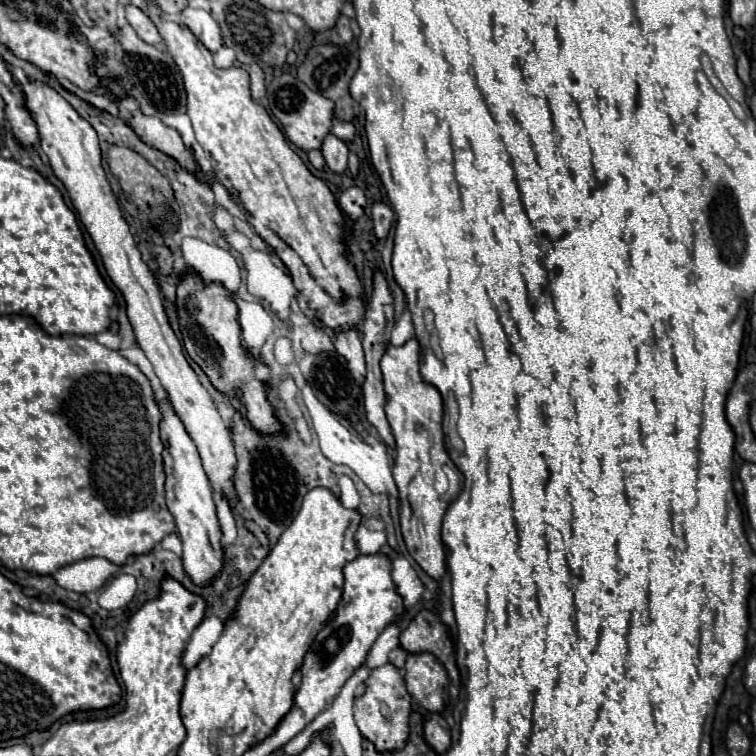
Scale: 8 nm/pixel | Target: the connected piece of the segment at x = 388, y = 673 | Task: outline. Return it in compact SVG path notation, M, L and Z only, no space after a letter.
M394 664L374 668L366 680L366 692L354 700L354 718L364 738L368 738L376 750L400 750L408 738L408 718L410 718L410 694L404 686Z

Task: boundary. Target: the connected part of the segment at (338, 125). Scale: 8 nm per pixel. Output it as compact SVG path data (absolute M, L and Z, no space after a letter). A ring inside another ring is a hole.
M338 118L332 120L332 134L338 136L340 140L350 142L354 138L354 132L356 130L354 130L354 124L352 122L344 122L344 120L338 120Z

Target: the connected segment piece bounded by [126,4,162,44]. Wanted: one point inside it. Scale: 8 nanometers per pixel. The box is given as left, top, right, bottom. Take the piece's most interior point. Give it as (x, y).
(138, 20)

